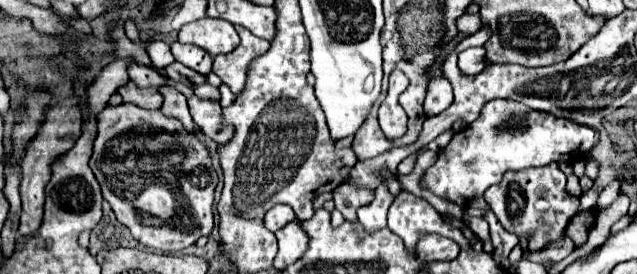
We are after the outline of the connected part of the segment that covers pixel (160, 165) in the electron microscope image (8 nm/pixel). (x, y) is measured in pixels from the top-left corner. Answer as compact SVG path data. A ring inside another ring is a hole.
M121 103L117 107L107 105L97 115L97 129L99 133L95 137L89 167L119 223L129 227L137 241L159 251L181 251L193 245L199 237L211 235L215 227L213 197L217 171L211 165L211 155L205 143L201 143L193 133L187 133L179 121L165 117L161 111L147 111L131 103Z

